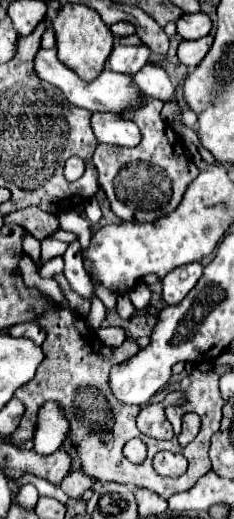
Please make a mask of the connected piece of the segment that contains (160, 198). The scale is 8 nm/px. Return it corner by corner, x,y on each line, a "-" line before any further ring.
142,96
142,108
130,108
130,120
138,124
142,140
138,148
118,148
118,144
98,144
94,152
94,166
100,174
112,212
122,220
152,222
178,208
190,182
198,176
198,168
184,156
184,142
160,116
162,100

